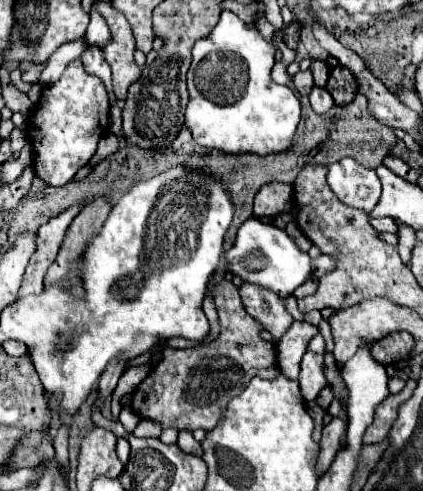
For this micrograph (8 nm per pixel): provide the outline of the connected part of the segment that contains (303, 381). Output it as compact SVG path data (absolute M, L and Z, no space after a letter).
M306 351L302 361L300 361L300 391L302 397L310 403L316 399L320 389L326 387L326 377L324 377L324 355Z

